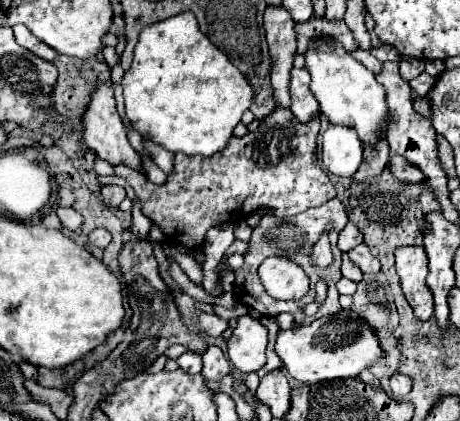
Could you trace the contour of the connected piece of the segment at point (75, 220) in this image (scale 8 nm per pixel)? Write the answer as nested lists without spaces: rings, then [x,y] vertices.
[[[57,208],[57,216],[61,220],[61,224],[73,232],[79,232],[81,226],[83,226],[83,218],[81,214],[77,214],[73,208]]]

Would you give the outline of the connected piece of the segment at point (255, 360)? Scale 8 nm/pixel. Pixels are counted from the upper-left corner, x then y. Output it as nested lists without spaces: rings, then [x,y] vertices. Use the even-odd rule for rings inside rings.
[[[249,314],[237,318],[231,338],[227,338],[227,356],[243,374],[257,372],[265,364],[267,328]]]

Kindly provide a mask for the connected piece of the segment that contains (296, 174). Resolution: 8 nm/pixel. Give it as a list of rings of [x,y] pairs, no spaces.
[[[275,108],[259,126],[257,132],[249,132],[243,138],[231,138],[225,146],[225,152],[217,152],[209,158],[205,156],[187,156],[187,154],[175,154],[173,158],[173,170],[167,176],[167,182],[163,186],[153,184],[145,178],[145,174],[127,168],[127,166],[113,166],[115,176],[127,180],[131,188],[135,190],[135,196],[141,204],[141,212],[151,218],[159,230],[167,238],[175,238],[185,248],[197,248],[205,240],[205,232],[217,224],[217,222],[235,222],[243,216],[249,216],[251,212],[263,208],[273,210],[279,218],[291,218],[305,208],[319,206],[331,198],[337,196],[335,186],[331,184],[325,170],[317,166],[317,134],[319,134],[319,116],[315,116],[311,122],[301,124],[293,118],[291,110]]]

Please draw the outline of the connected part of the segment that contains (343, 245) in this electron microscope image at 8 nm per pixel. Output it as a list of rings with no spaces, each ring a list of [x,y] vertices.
[[[347,222],[345,230],[341,230],[341,234],[339,234],[339,242],[337,242],[339,250],[341,252],[347,252],[347,250],[351,250],[353,246],[357,246],[361,242],[363,242],[363,236],[357,230],[357,226],[353,226],[353,222]]]

